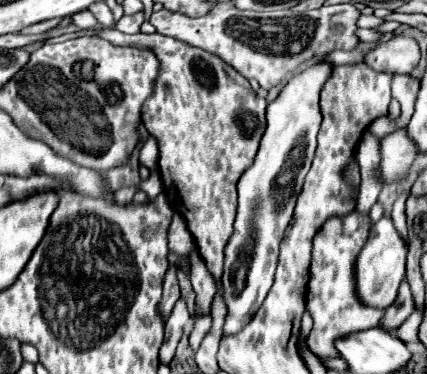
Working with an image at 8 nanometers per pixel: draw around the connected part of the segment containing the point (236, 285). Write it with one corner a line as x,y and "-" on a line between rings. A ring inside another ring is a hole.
314,64
294,76
282,88
278,98
268,104
268,126
262,136
254,164
242,174
238,182
238,214
234,222
234,232
224,250
226,260
222,290
228,308
224,320
224,336
240,332
240,328
244,328
248,320
252,320
274,284
280,242
284,240
284,232
292,220
292,212
298,200
294,196
300,194
300,188
314,158
316,134
322,122
318,96
328,74
328,64

